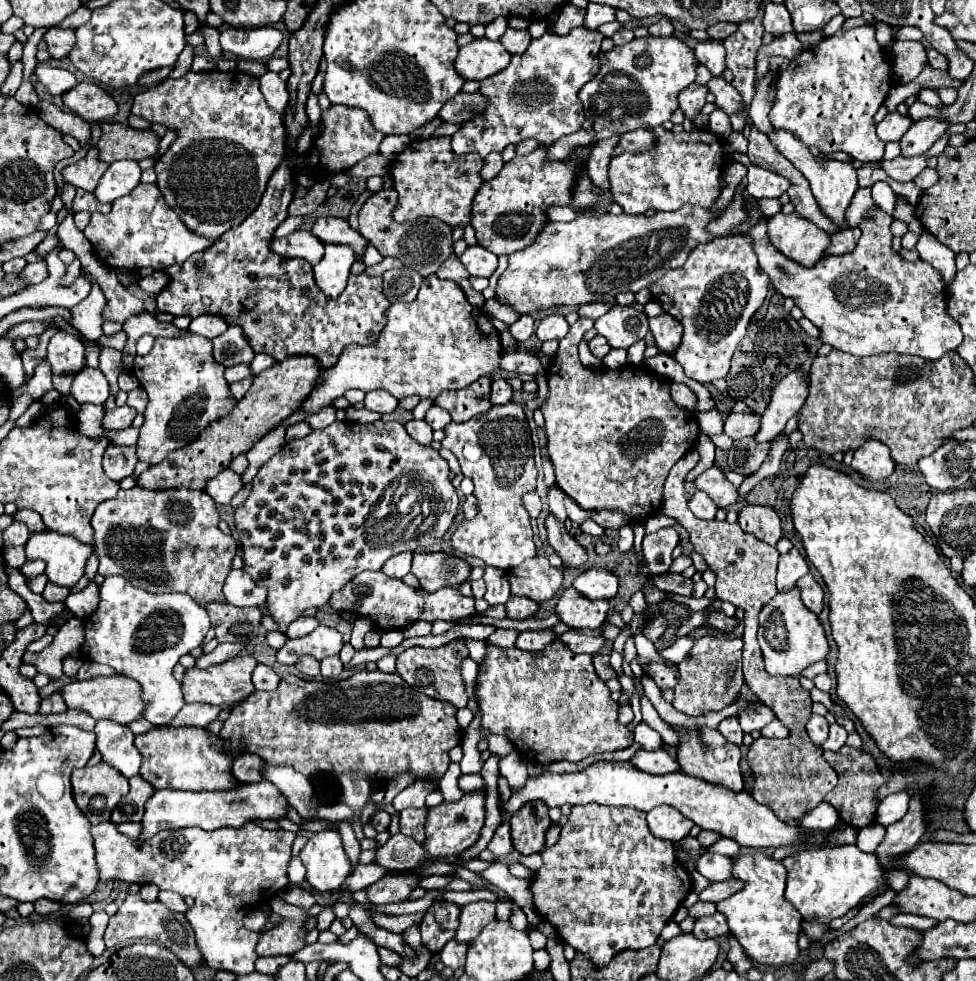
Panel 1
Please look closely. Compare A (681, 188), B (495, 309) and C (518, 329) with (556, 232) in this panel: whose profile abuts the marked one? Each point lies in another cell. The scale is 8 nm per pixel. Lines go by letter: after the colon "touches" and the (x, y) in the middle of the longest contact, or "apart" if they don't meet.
A: touches (684, 206)
B: touches (507, 304)
C: touches (526, 313)

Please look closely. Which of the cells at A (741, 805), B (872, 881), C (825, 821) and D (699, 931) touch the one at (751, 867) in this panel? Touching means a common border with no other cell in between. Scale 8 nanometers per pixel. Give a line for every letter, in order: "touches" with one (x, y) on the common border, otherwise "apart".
A: touches (761, 850)
B: touches (784, 891)
C: apart
D: touches (725, 919)

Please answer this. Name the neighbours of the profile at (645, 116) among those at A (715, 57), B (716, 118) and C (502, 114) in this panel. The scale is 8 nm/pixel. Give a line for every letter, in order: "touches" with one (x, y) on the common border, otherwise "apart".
A: touches (695, 56)
B: apart
C: touches (585, 83)

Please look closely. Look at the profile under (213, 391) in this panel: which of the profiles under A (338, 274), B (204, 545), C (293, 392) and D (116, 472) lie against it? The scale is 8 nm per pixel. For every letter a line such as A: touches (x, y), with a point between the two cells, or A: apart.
A: apart
B: apart
C: touches (197, 438)
D: touches (135, 453)

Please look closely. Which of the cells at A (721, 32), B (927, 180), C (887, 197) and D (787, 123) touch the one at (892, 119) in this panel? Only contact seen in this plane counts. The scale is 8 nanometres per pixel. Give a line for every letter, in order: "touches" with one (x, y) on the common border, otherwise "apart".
A: apart
B: apart
C: apart
D: touches (877, 135)

